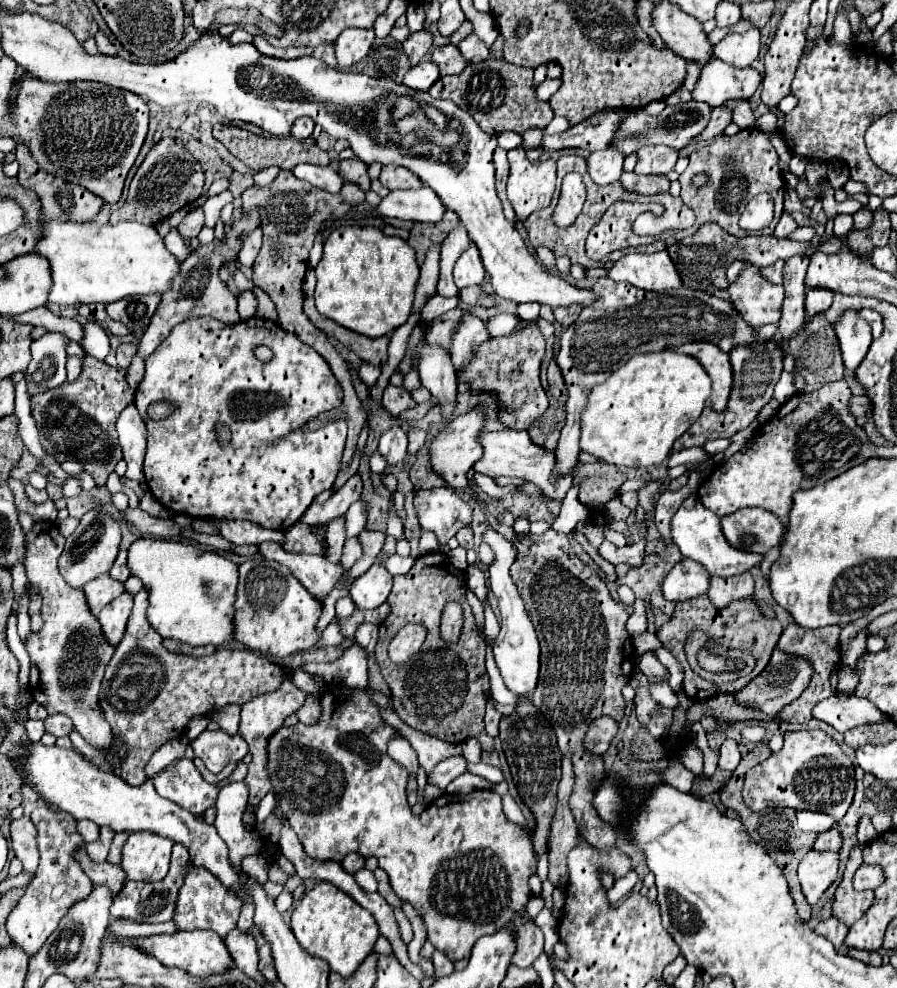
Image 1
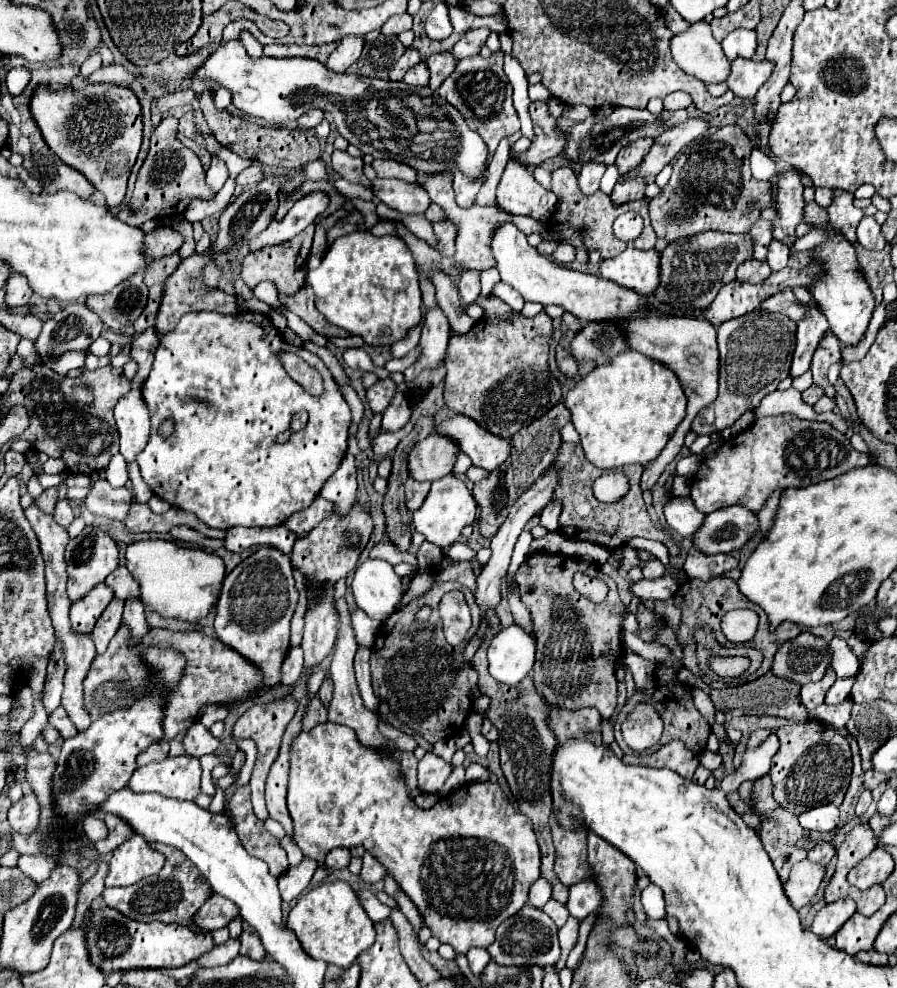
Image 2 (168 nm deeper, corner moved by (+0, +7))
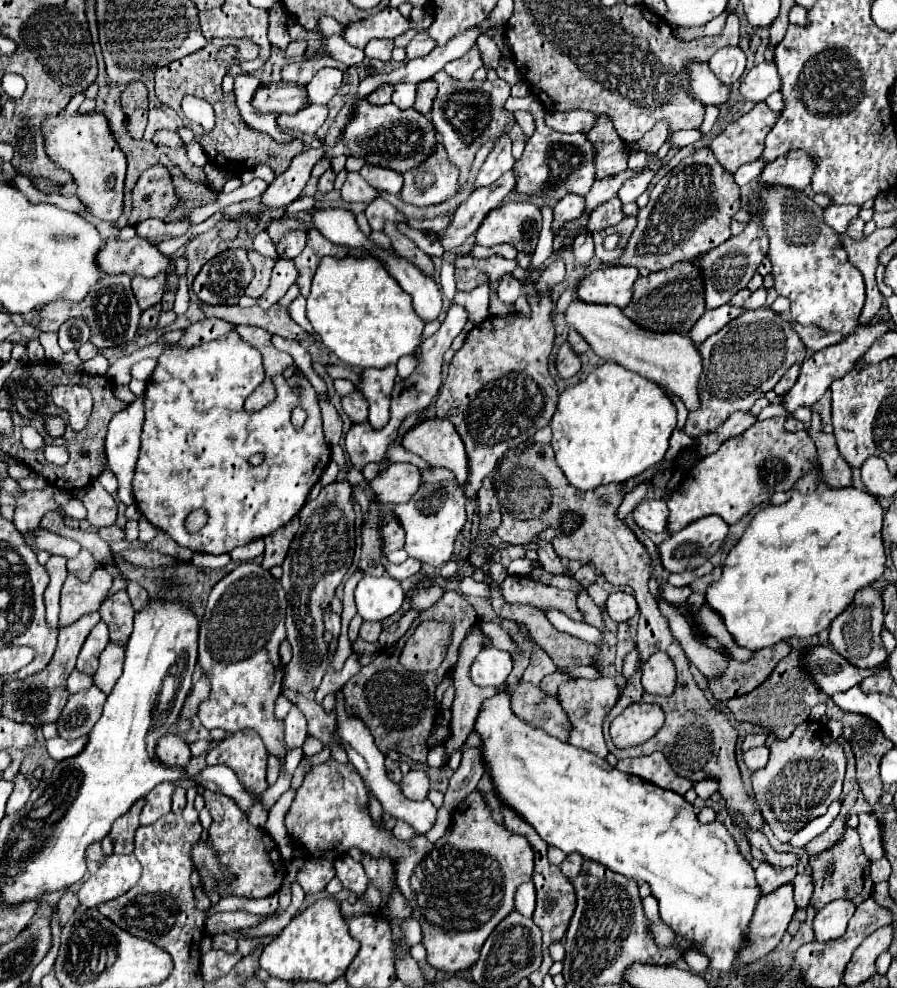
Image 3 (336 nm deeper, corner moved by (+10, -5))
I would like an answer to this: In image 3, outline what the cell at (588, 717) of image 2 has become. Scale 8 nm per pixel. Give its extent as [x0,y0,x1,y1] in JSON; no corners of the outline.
[512,684,570,742]

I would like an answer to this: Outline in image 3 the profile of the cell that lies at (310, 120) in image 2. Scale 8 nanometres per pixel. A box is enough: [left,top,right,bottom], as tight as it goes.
[278,106,328,134]

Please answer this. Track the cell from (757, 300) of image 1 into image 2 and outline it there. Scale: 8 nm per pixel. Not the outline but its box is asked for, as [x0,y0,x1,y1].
[760,290,806,320]

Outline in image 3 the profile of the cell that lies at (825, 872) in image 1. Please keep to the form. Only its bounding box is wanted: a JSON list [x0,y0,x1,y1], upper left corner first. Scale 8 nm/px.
[738,884,796,968]

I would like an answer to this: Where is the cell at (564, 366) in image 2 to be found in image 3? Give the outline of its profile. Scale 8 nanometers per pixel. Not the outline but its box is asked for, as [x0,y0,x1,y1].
[556,342,582,378]

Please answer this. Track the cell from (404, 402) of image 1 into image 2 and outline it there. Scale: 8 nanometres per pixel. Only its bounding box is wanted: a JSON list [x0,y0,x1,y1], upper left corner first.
[366,378,398,414]

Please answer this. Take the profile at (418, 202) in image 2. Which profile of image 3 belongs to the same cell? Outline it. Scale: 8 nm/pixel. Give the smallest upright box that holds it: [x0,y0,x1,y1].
[342,172,378,202]

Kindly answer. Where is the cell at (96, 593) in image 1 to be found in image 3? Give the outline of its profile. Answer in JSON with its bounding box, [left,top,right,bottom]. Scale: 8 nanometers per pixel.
[2,612,100,726]

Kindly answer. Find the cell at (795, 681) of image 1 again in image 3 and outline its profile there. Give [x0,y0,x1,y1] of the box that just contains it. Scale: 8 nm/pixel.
[804,646,878,696]

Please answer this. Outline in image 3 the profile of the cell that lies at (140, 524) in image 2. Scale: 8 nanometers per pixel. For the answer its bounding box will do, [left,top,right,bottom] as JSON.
[98,526,124,542]

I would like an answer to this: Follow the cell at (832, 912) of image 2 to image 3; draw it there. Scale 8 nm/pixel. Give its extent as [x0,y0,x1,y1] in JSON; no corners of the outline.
[814,898,856,942]

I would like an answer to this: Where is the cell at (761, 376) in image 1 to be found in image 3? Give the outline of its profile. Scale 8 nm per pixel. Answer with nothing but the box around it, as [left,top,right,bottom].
[684,308,814,438]

